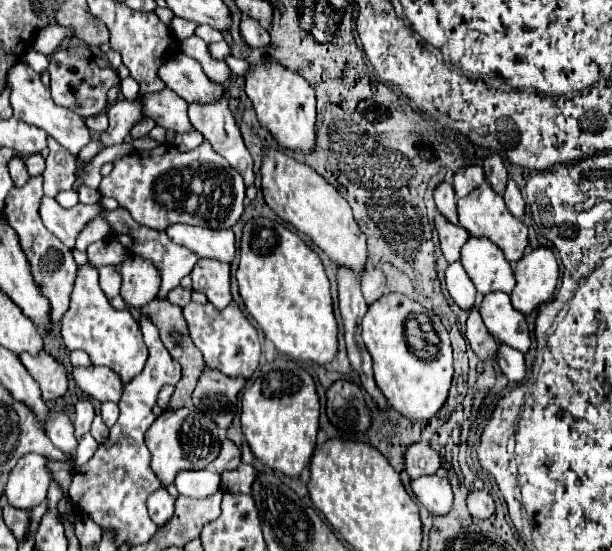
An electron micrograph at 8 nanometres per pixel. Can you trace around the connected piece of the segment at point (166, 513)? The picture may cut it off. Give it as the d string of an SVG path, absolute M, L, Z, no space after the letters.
M159 488L157 492L153 492L147 500L151 520L157 526L165 524L165 520L169 520L169 516L173 516L173 504L175 504L175 498L171 498L165 488Z

